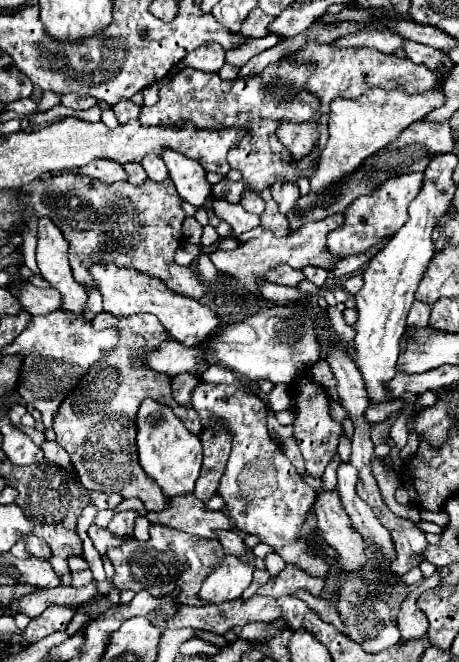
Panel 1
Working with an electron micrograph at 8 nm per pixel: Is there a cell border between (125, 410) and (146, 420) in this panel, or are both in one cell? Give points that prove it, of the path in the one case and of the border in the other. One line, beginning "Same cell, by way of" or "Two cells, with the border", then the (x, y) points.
Two cells, with the border (139, 459), (135, 439), (135, 419), (140, 404), (146, 398), (153, 398), (173, 408), (174, 414), (186, 426)

